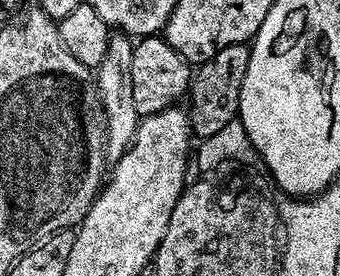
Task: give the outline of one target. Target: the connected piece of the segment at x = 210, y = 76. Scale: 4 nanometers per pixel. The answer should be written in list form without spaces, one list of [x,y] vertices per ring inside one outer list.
[[[232,44],[228,48],[220,48],[212,60],[201,63],[193,71],[190,80],[188,113],[190,128],[195,139],[201,140],[208,136],[216,136],[224,124],[235,121],[240,104],[240,88],[244,84],[244,72],[248,72],[249,45]]]

